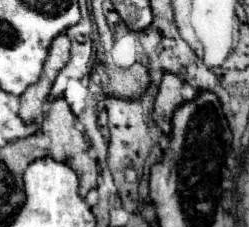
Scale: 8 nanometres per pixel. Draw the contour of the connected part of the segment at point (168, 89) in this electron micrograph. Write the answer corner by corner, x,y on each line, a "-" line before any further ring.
164,72
160,90
158,90
156,102
154,102
154,114
152,114
154,122
162,128
164,134
170,134
172,112
184,102
180,88
182,88
182,80
178,76
174,76
172,72

